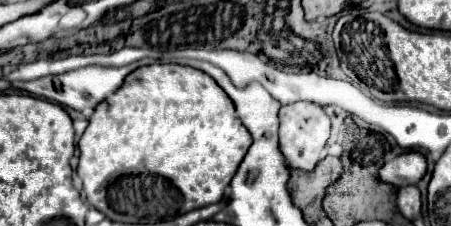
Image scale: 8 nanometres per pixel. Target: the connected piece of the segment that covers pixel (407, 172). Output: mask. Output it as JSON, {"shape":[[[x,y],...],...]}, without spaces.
{"shape":[[[404,152],[380,168],[380,178],[396,188],[418,184],[426,174],[426,158],[420,152]]]}

